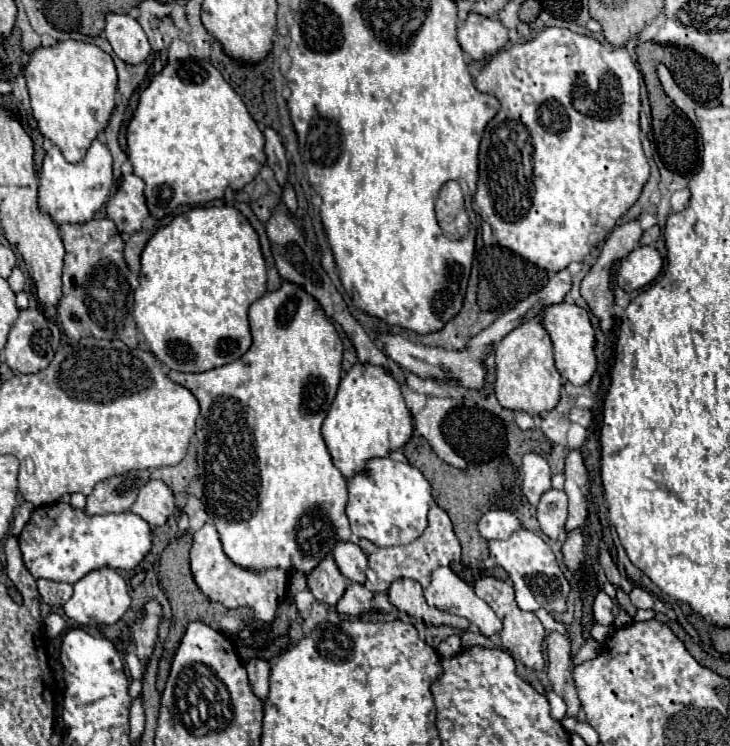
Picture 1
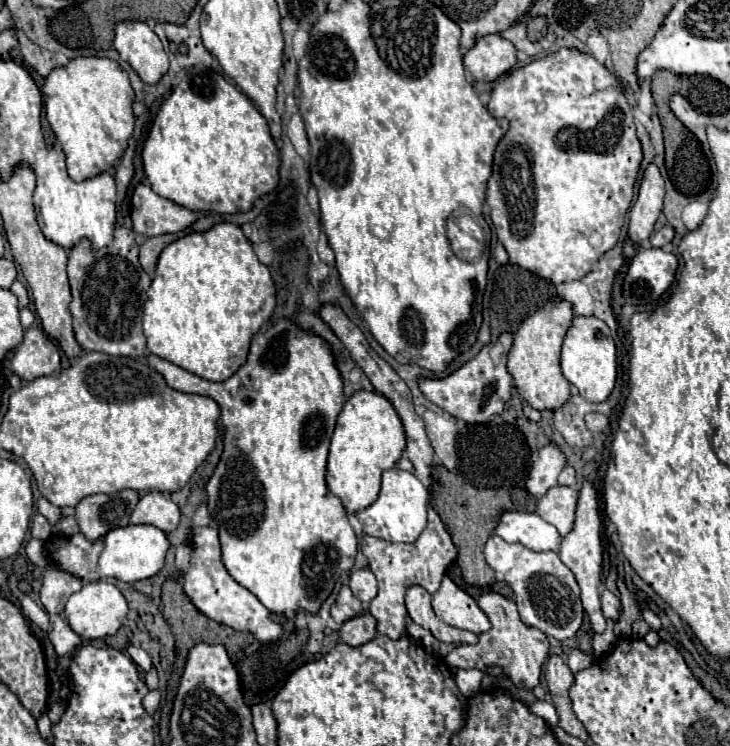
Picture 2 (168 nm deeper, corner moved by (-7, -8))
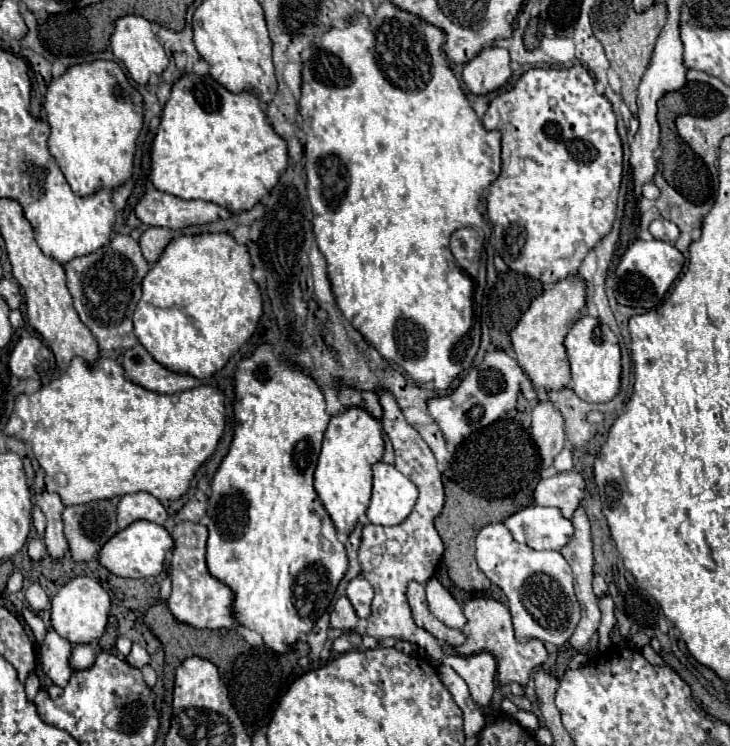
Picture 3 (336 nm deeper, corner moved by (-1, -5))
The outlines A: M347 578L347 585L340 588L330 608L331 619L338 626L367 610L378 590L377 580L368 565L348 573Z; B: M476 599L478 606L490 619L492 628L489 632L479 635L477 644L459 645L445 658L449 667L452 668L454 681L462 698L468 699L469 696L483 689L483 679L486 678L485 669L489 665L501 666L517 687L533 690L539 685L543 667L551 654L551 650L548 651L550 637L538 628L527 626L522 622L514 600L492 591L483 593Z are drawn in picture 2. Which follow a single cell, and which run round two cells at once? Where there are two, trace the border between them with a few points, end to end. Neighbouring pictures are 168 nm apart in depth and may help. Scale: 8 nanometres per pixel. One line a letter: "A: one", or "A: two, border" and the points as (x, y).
A: two, border (347, 584), (353, 594), (366, 606)
B: two, border (452, 669), (456, 667), (465, 669), (475, 667), (484, 673)

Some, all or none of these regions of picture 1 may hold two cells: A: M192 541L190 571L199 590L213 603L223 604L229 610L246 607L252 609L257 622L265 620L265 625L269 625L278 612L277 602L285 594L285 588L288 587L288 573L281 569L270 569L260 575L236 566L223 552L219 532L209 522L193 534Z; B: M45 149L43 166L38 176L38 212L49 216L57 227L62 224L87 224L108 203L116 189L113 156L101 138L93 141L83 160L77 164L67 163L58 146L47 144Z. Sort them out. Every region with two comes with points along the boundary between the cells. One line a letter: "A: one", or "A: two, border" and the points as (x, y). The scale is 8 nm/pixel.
A: one
B: one

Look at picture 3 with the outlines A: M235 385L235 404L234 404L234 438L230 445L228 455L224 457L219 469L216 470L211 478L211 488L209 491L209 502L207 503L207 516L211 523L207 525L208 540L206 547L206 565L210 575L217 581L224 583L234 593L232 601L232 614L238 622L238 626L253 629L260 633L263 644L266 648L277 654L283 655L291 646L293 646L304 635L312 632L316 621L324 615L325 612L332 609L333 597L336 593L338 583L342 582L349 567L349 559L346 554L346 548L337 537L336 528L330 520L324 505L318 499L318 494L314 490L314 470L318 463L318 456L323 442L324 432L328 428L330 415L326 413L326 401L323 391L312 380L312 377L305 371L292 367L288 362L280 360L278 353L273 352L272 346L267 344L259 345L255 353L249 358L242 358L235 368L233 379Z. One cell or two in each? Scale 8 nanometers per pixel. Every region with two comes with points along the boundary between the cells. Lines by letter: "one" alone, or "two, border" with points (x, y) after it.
A: one

